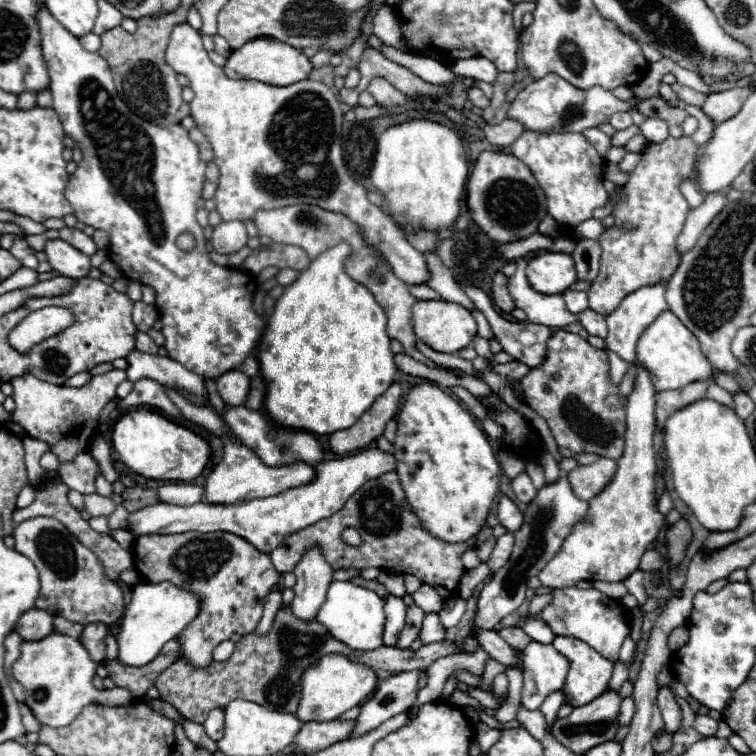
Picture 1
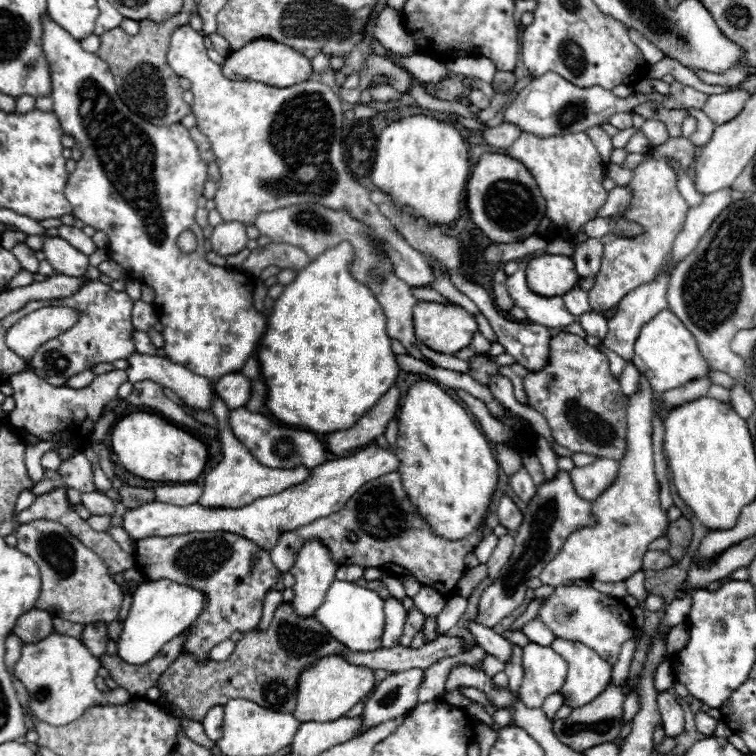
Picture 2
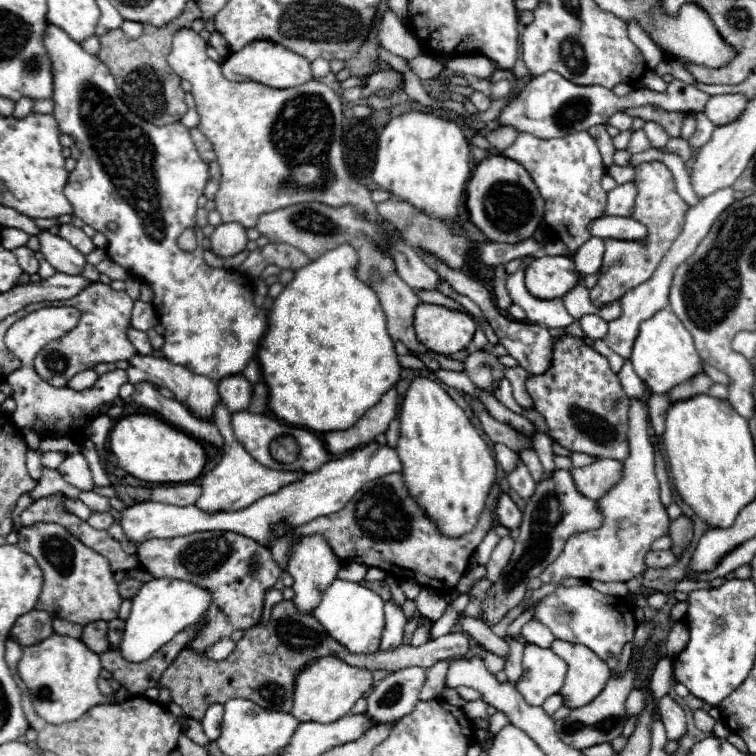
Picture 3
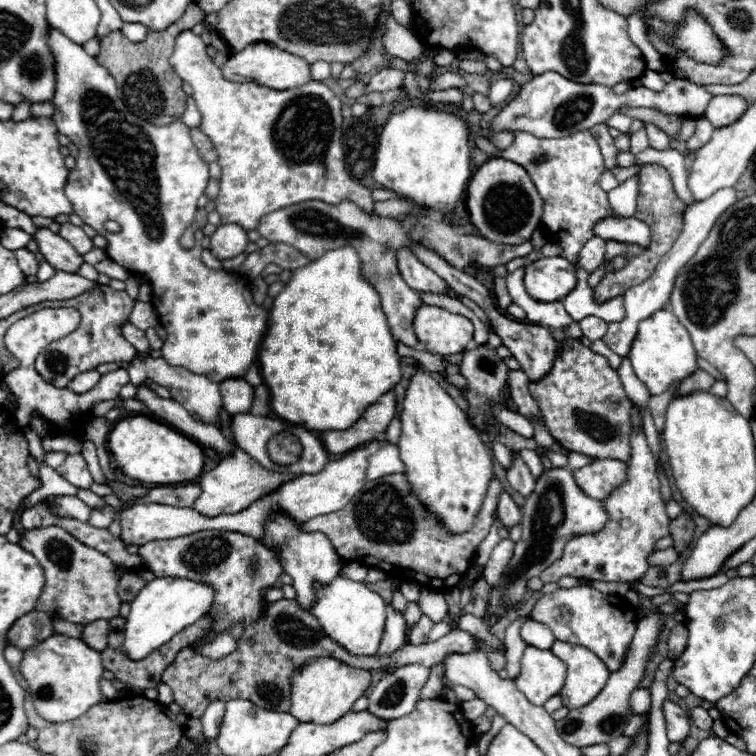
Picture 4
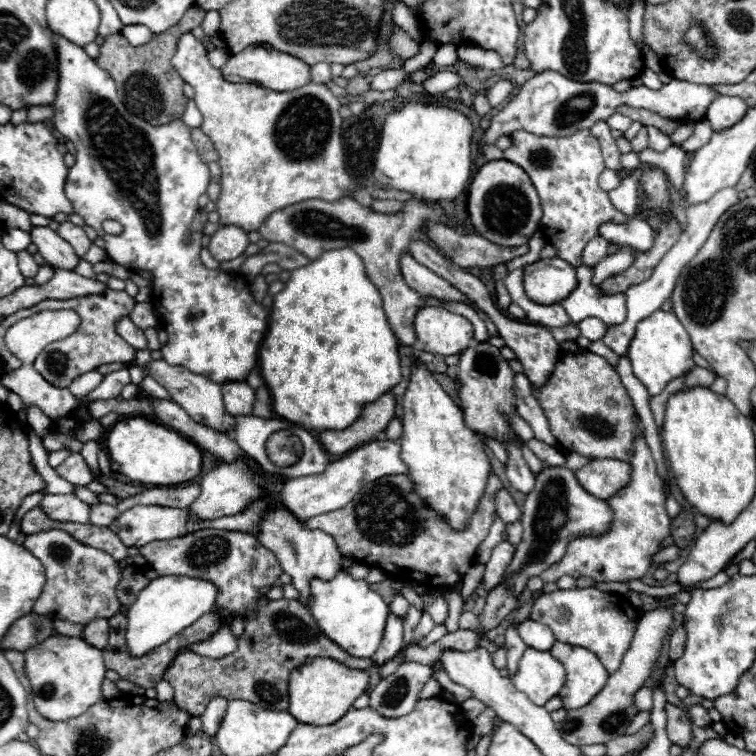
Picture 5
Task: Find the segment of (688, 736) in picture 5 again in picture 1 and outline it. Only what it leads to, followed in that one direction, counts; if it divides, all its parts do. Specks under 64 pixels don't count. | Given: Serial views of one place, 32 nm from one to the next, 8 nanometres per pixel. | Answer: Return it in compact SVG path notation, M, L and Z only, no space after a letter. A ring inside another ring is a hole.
M670 688L658 690L658 706L660 706L660 712L662 712L664 730L668 734L678 732L680 726L682 726L682 712L680 712L680 706L676 704L676 698L674 698Z

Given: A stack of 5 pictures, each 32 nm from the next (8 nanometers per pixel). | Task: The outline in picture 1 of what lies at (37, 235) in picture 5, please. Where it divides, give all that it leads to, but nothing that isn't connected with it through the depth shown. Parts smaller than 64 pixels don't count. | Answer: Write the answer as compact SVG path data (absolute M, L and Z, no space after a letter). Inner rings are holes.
M56 238L56 240L48 240L44 246L44 254L50 262L50 266L64 276L70 278L84 278L88 276L90 270L90 258L82 252L78 252L74 246L70 246L68 242Z

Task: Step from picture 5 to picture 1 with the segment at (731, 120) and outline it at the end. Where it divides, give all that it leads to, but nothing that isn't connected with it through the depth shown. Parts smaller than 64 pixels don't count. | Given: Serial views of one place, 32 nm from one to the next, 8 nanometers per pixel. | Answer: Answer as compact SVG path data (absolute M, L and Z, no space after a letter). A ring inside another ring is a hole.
M744 86L744 88L732 88L732 90L708 94L702 110L712 122L722 124L722 122L730 120L734 114L738 114L738 110L742 108L742 104L750 96L750 92L752 90L748 86Z

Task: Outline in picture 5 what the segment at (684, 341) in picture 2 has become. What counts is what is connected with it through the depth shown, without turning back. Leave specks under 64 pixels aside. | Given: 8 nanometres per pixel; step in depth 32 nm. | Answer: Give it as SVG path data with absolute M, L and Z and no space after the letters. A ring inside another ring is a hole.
M656 310L646 320L638 322L636 334L628 346L626 356L630 358L634 376L646 386L650 396L658 396L672 378L682 376L684 372L694 368L692 342L686 328L680 324L674 312L664 312L664 310Z

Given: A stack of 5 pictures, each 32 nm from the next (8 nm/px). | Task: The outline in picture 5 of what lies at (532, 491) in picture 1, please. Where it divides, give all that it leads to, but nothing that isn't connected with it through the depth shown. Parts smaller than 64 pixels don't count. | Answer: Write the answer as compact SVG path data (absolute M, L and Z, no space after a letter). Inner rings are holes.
M474 342L470 348L466 348L460 354L460 362L456 366L456 392L460 398L462 416L468 428L476 430L478 434L484 434L488 438L494 438L504 444L508 452L506 462L506 476L510 484L528 494L534 488L534 474L526 466L522 458L522 446L516 442L516 432L510 428L510 424L504 420L504 414L516 414L516 396L514 396L514 370L510 368L508 360L500 354L500 348L492 346L490 342Z

